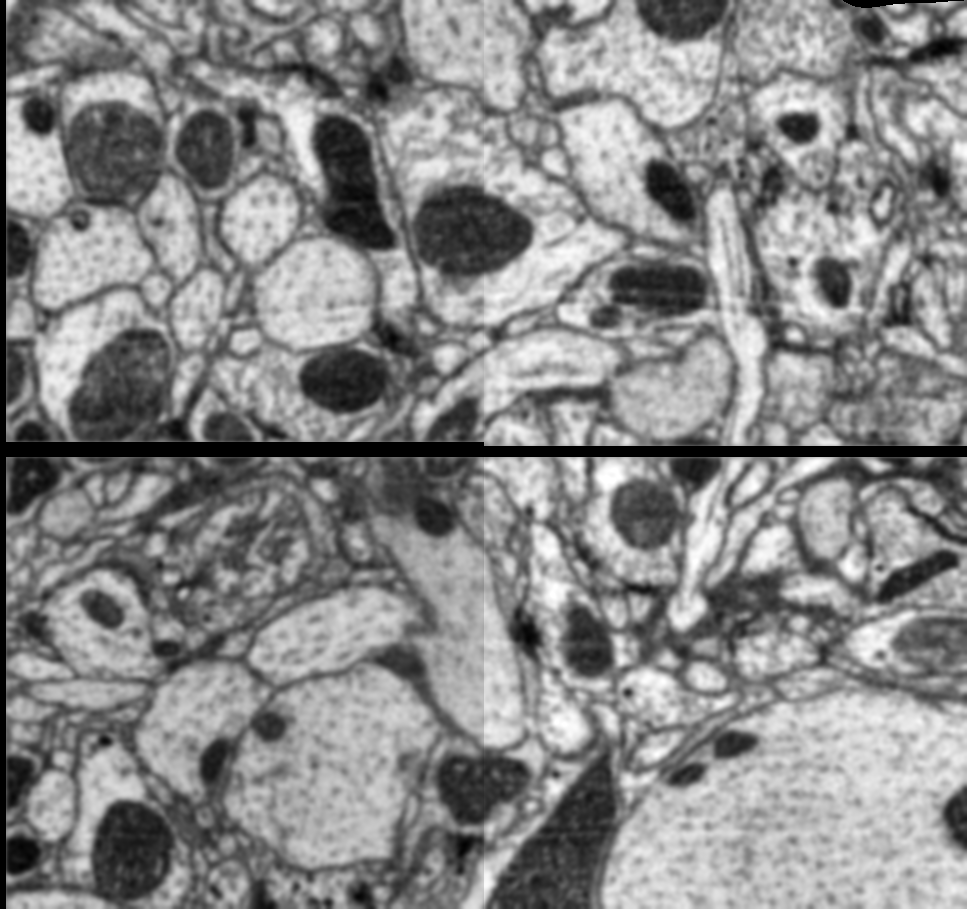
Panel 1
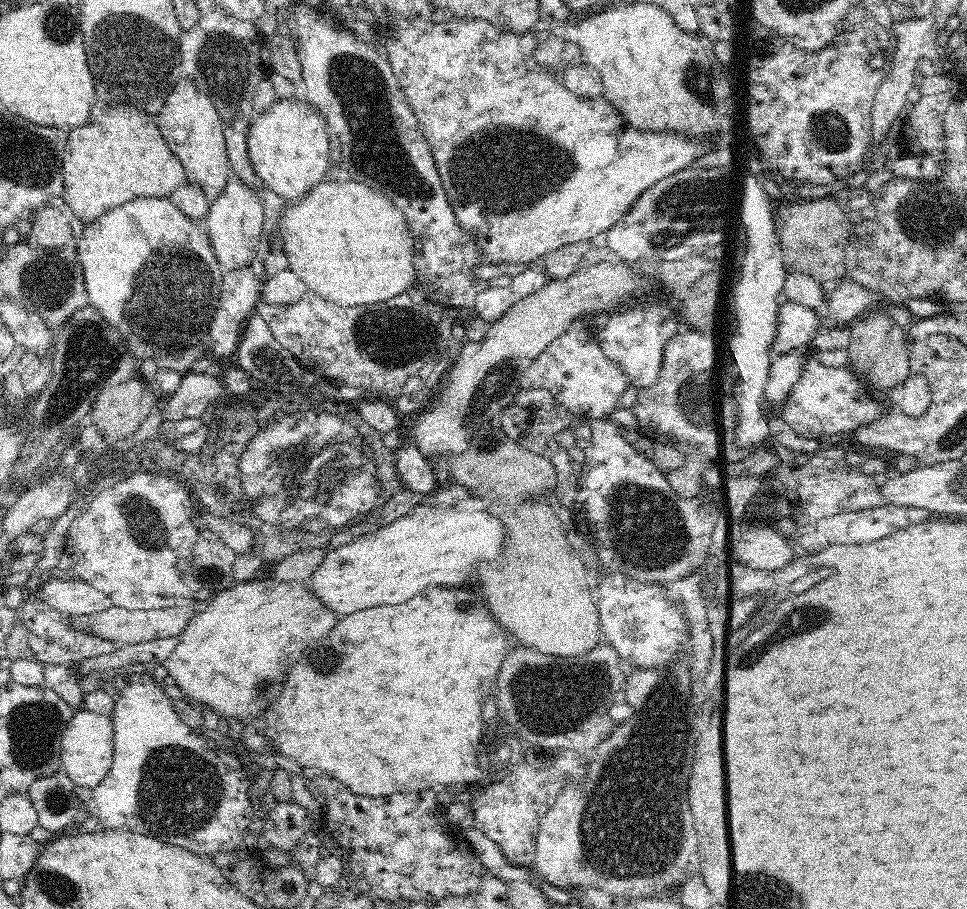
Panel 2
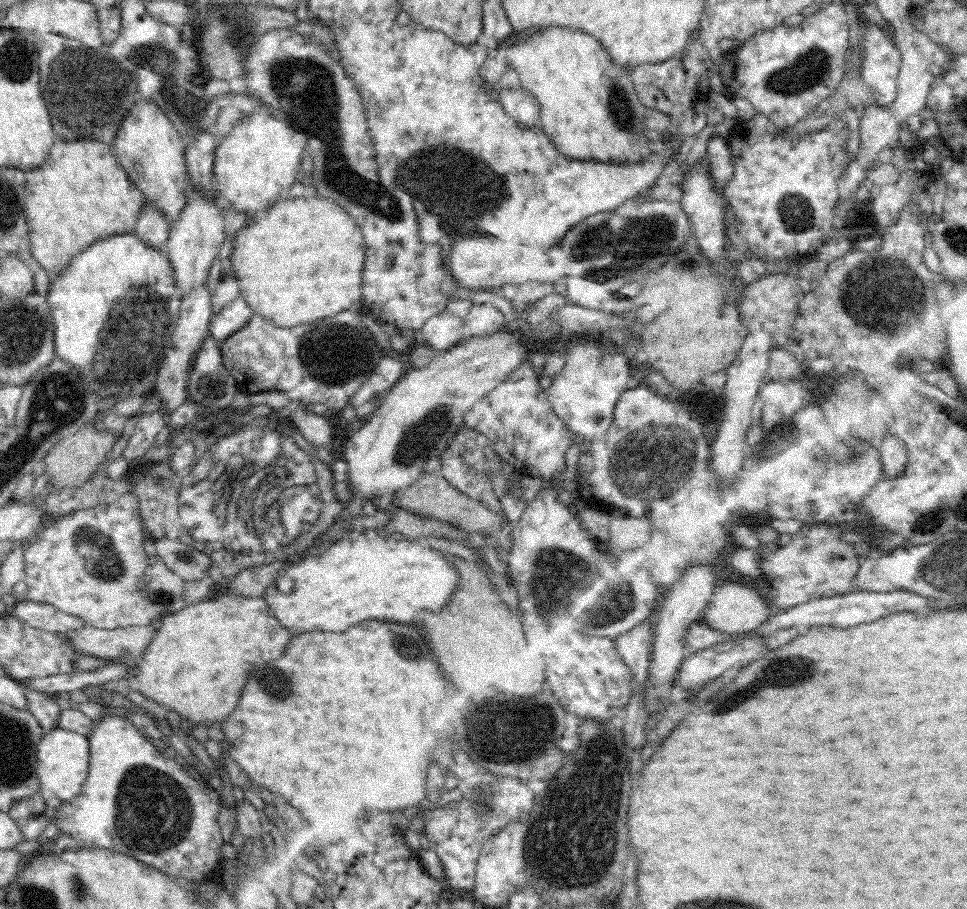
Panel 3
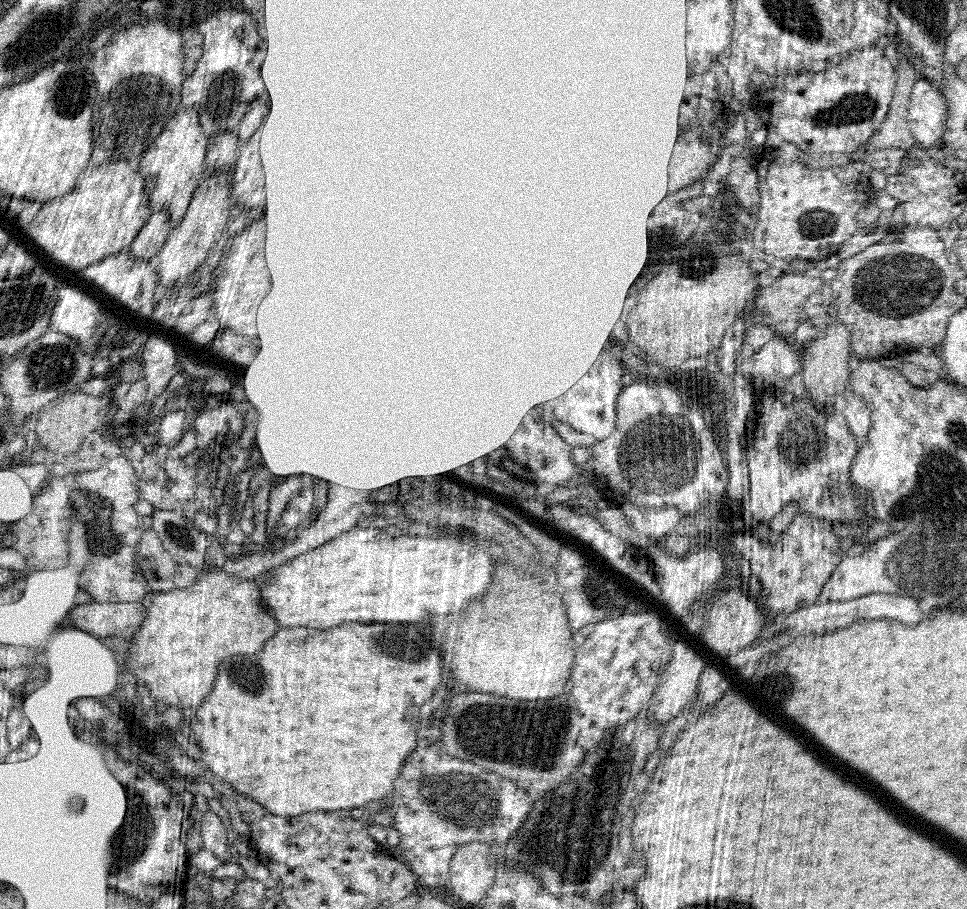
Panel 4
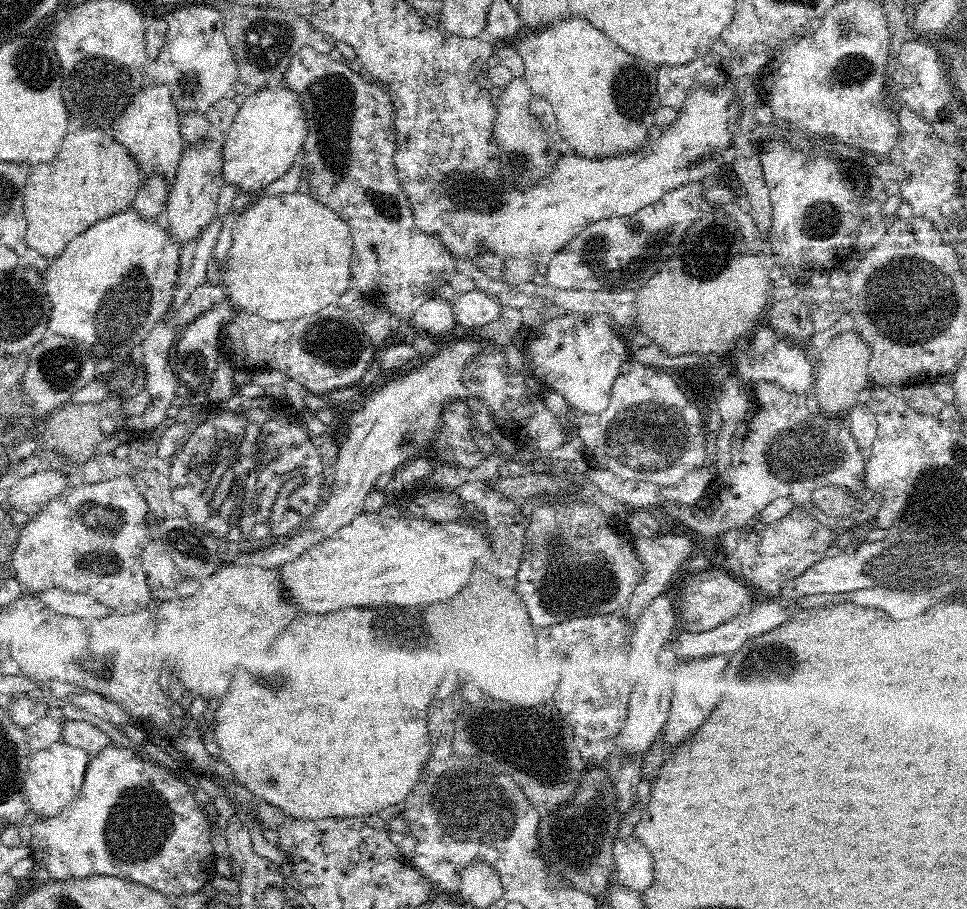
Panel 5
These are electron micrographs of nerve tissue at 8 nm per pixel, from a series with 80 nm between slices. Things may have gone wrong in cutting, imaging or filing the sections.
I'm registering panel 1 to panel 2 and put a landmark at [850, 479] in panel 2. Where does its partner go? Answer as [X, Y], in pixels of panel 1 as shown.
[790, 634]

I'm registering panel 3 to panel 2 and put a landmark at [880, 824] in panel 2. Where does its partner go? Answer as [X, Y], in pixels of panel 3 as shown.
[863, 861]

